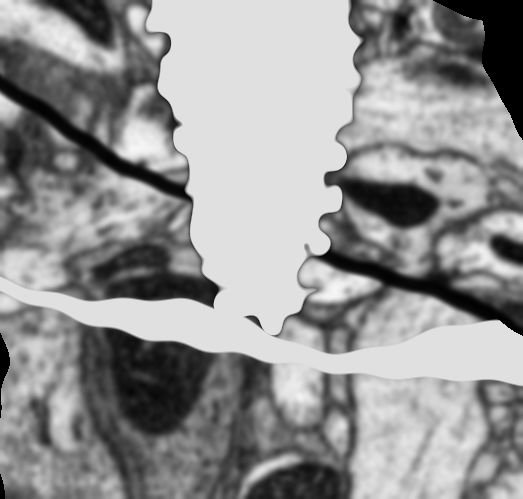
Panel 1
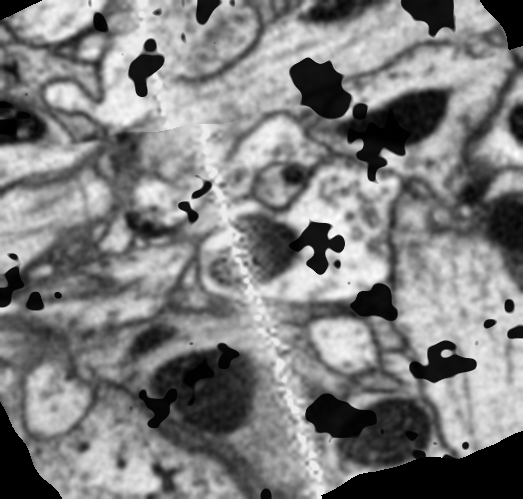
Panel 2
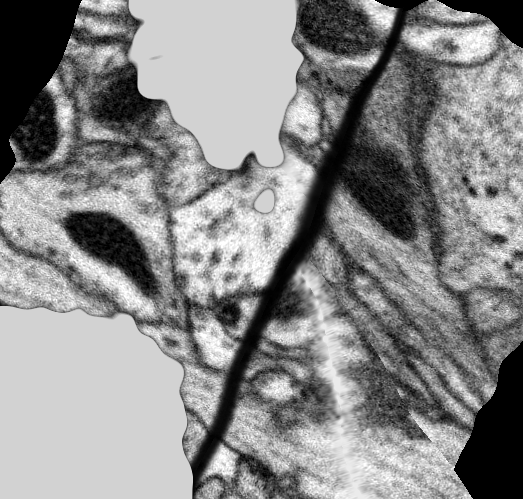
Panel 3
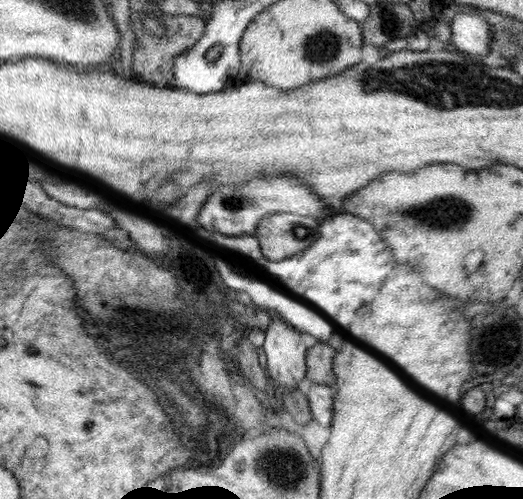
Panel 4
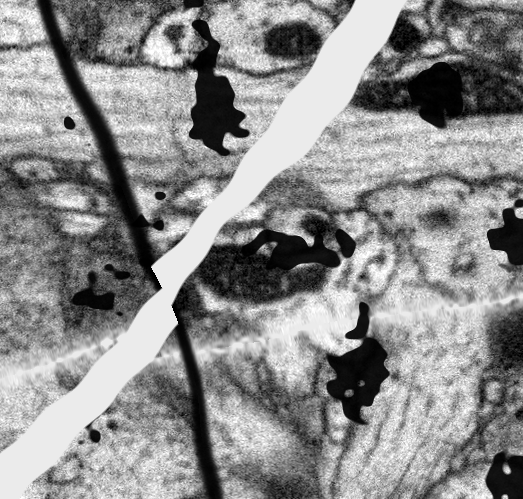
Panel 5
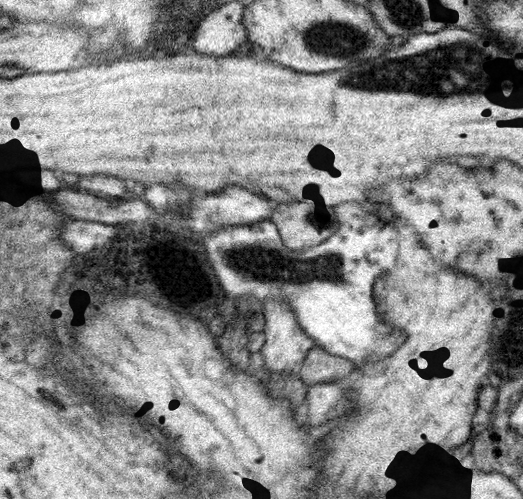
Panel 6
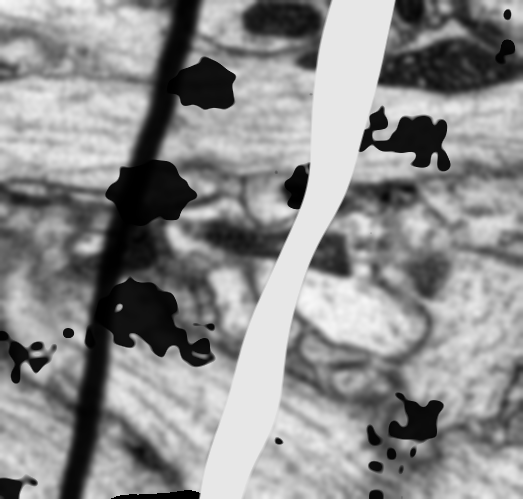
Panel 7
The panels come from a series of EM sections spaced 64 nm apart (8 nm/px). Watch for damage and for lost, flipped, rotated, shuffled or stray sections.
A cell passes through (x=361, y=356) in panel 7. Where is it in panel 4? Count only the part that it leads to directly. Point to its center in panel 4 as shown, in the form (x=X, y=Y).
(x=319, y=367)

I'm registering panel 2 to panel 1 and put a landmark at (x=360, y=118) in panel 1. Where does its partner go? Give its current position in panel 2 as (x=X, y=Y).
(x=284, y=78)

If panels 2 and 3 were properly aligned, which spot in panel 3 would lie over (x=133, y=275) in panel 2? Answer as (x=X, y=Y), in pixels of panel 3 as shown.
(x=366, y=351)

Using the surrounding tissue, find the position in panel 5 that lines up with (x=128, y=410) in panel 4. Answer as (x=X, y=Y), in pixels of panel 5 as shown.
(x=154, y=427)

